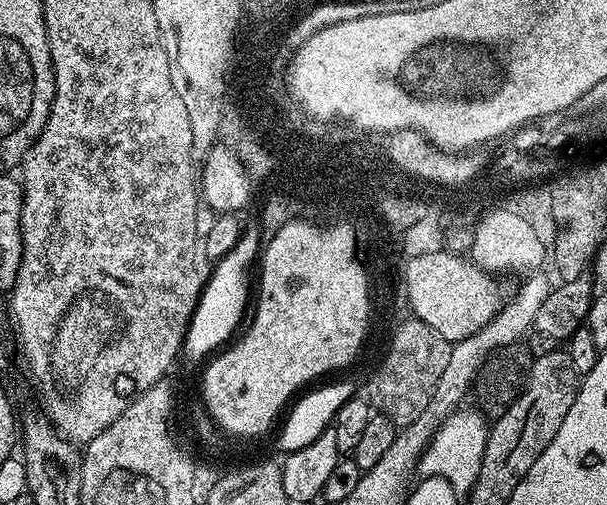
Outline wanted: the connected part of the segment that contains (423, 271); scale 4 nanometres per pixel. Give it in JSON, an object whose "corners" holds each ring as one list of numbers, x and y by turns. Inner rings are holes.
{"corners":[[421,252,420,256,414,258,406,283,408,288,412,288,413,312,418,320,426,322,426,326,442,334,442,338,455,342,482,330,500,311,502,307,500,288,492,280,495,280,493,273,484,271,478,264,463,255,454,252]]}

